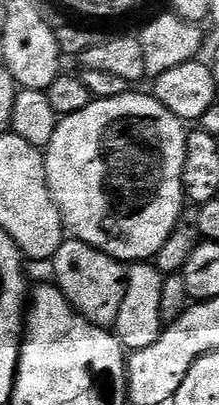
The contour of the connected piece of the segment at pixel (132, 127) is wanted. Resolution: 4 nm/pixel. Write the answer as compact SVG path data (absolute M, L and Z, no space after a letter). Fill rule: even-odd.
M131 94L114 95L108 99L92 98L91 103L85 105L85 109L81 109L72 115L62 116L53 137L47 142L43 161L47 174L47 184L51 190L53 201L63 218L64 228L74 238L93 245L98 251L105 252L109 257L119 260L124 265L154 260L155 254L161 249L161 245L165 245L165 241L175 232L175 227L180 223L182 215L179 214L183 211L183 203L185 204L183 166L185 165L187 131L185 130L184 120L177 118L169 109L165 109L165 105L156 101L154 94Z

